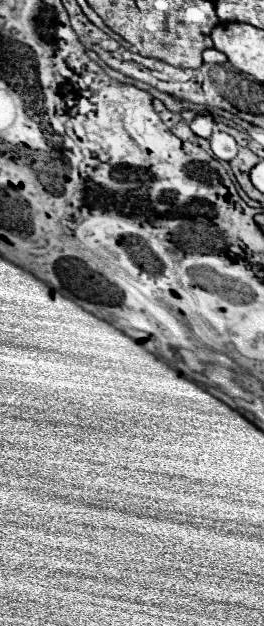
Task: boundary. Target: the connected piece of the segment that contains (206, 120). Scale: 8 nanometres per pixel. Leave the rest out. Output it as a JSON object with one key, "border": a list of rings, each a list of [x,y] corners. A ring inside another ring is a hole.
{"border":[[[199,116],[199,118],[197,118],[197,120],[193,120],[189,126],[191,126],[191,130],[193,130],[199,138],[209,140],[215,124],[213,124],[213,118],[211,118],[211,116]]]}

